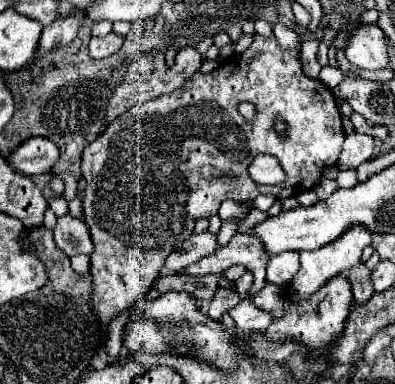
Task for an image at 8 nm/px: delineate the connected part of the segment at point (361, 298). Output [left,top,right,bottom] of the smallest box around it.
[346,262,374,302]

